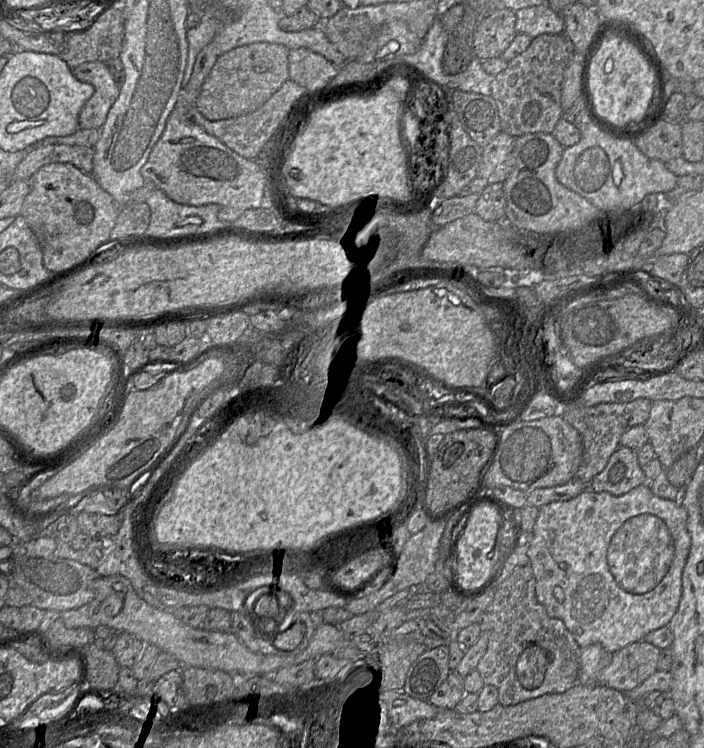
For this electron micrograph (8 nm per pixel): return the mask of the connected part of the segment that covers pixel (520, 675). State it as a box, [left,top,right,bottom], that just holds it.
[476,564,581,706]

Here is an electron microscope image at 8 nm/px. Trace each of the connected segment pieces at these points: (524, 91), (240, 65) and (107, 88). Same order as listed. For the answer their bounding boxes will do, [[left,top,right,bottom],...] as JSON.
[[491,33,575,138],[195,42,289,121],[72,62,120,129]]

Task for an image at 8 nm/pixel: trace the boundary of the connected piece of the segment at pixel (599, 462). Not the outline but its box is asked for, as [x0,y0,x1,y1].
[562,398,652,485]

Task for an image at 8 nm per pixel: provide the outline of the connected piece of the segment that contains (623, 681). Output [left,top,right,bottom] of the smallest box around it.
[597,640,661,693]

